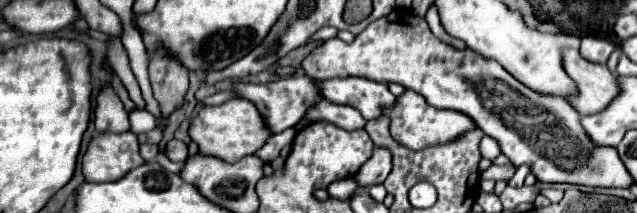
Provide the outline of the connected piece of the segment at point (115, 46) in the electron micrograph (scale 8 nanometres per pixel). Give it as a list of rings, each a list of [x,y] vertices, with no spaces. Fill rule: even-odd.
[[[115,38],[113,42],[107,44],[107,58],[109,58],[109,64],[121,79],[137,108],[145,108],[146,104],[141,96],[141,89],[131,70],[127,52],[125,52],[119,38]]]

